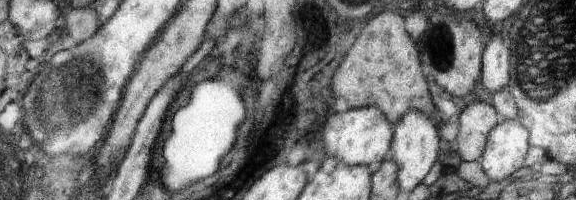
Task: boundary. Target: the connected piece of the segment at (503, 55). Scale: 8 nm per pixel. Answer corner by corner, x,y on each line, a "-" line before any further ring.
492,37
482,59
482,85
484,89
495,94
509,85
510,51
504,47
502,37

